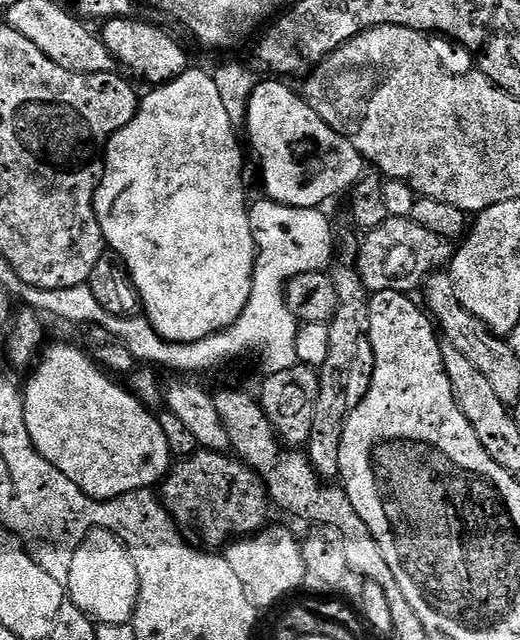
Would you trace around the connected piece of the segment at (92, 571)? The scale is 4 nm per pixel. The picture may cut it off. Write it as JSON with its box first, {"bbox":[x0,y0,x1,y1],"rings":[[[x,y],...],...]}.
{"bbox":[65,528,139,624],"rings":[[[96,528],[84,536],[79,547],[73,552],[73,564],[69,564],[69,580],[65,584],[65,594],[70,605],[78,608],[81,613],[86,614],[96,623],[128,624],[134,619],[139,599],[137,568],[133,568],[133,560],[129,556],[127,547],[115,534]]]}

